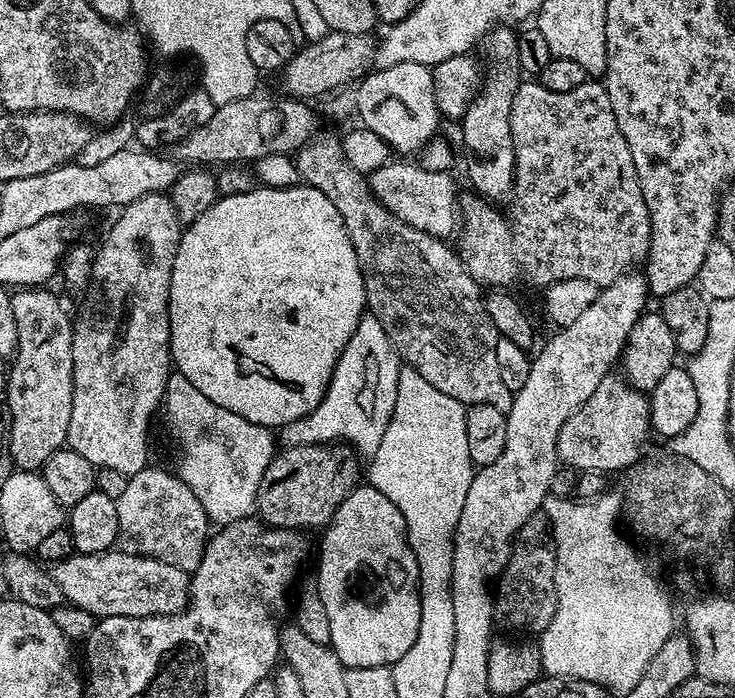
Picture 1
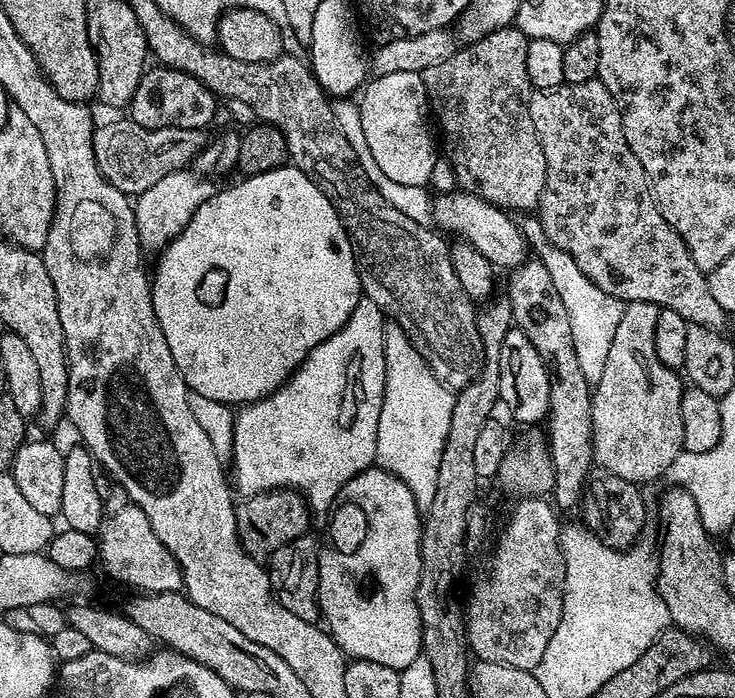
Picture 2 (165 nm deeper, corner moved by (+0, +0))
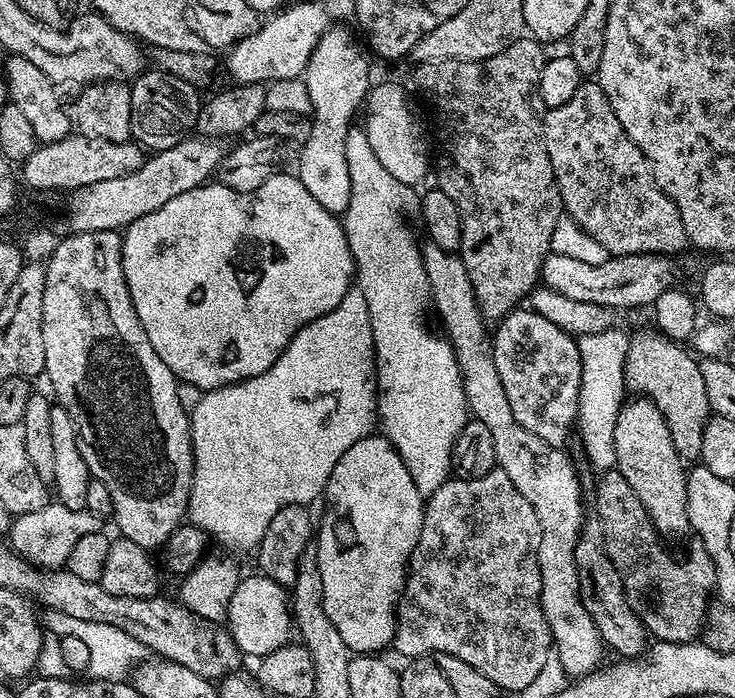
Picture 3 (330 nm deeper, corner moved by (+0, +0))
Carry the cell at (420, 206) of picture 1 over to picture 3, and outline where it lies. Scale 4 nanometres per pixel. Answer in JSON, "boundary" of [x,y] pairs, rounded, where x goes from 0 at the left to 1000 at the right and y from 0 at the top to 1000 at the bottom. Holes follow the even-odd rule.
{"boundary":[[[747,360],[740,370],[737,385],[739,411],[759,415],[769,427],[781,427],[781,433],[803,433],[833,441],[871,441],[875,436],[891,437],[893,428],[921,405],[920,377],[912,367],[897,367],[875,361],[850,367],[829,365],[824,375],[803,381],[803,375],[786,375],[786,370],[770,370],[770,364]]]}

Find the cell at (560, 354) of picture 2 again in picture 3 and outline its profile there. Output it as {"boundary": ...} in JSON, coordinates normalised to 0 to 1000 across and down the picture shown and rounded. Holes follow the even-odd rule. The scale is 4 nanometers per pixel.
{"boundary":[[[810,736],[796,738],[795,751],[786,765],[786,777],[781,782],[781,811],[786,811],[789,861],[797,868],[803,885],[808,885],[808,897],[818,917],[831,933],[834,928],[839,934],[839,941],[875,941],[879,934],[876,894],[868,885],[868,880],[857,874],[857,862],[846,840],[846,827],[841,822],[841,817],[835,817],[830,794],[824,794],[819,748]]]}

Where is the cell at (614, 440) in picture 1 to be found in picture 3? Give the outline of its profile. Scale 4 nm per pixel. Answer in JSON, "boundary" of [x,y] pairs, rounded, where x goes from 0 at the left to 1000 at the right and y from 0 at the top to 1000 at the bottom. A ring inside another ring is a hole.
{"boundary":[[[886,474],[871,476],[865,483],[861,480],[856,486],[849,549],[856,563],[880,570],[884,576],[890,576],[890,582],[895,582],[917,628],[917,639],[925,658],[932,662],[951,660],[955,616],[961,616],[961,605],[966,595],[952,516],[929,491],[907,487],[897,474]]]}

